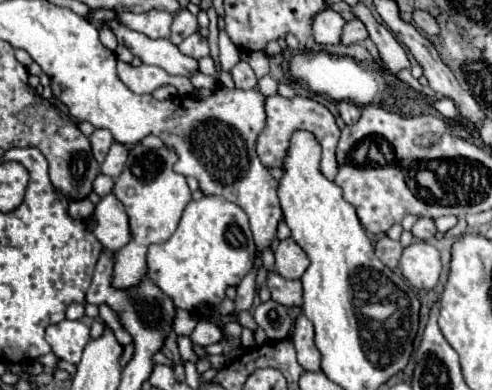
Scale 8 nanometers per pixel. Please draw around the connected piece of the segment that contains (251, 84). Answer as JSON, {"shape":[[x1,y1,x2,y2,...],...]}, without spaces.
{"shape":[[240,60,240,62,230,70,230,74,232,74,232,80,234,80,236,88,240,88,240,90,250,90,250,88,256,88,256,84,258,84,252,68,250,68,248,62,244,62,244,60]]}

